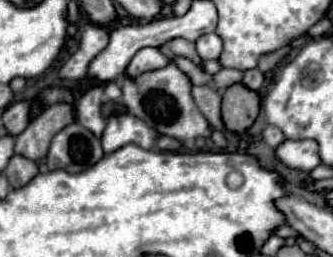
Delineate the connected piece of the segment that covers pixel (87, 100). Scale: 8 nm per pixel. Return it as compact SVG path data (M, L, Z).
M94 85L82 93L82 97L78 99L78 105L76 105L76 121L80 125L88 127L96 137L102 137L104 127L106 127L106 119L100 113L102 99L104 99L102 87Z

